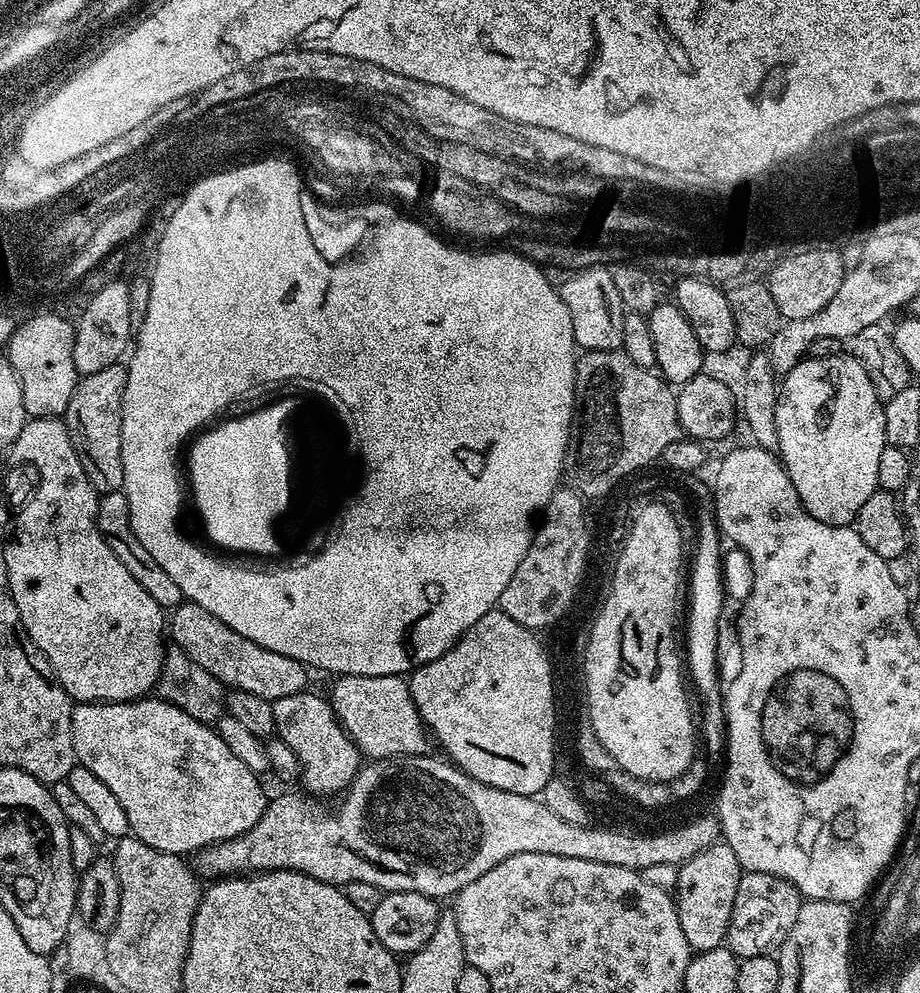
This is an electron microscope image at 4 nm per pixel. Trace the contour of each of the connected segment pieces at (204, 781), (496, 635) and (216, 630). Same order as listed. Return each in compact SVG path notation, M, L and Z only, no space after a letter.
M141 698L109 704L77 703L72 709L72 733L79 767L90 770L114 793L122 810L126 810L129 833L154 850L184 858L187 852L195 854L211 844L238 838L238 834L246 834L262 818L262 810L268 805L269 797L264 796L261 777L230 751L215 727L190 718L186 710L178 710L169 700Z
M493 610L482 614L482 618L478 618L478 622L474 622L474 626L470 626L470 630L466 630L460 636L459 642L450 646L450 650L446 650L438 658L434 658L434 662L426 662L411 673L410 687L414 702L420 711L420 717L424 720L425 728L434 737L435 743L437 740L444 747L443 755L451 763L455 764L457 768L461 768L470 778L474 778L486 786L494 786L498 790L506 790L510 794L539 797L547 786L544 780L548 779L549 765L553 762L551 759L552 702L549 692L548 664L545 664L545 656L542 655L545 645L540 643L536 636L539 635L533 629L514 622L514 618L510 618L505 612Z
M182 603L170 612L170 640L175 647L182 649L186 658L198 662L206 674L214 674L214 678L225 689L246 690L246 694L258 694L258 698L273 701L278 698L290 698L290 694L305 691L309 669L299 664L294 658L286 658L286 654L274 654L274 650L266 650L250 638L242 638L242 634L230 630L226 622L218 622L214 614L202 610L197 604Z

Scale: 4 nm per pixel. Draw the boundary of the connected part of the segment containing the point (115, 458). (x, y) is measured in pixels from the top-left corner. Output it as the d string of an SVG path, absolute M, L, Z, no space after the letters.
M123 363L106 366L106 370L98 370L89 376L80 376L76 389L70 398L70 406L66 406L63 414L64 425L70 434L70 442L74 442L74 450L78 454L78 462L82 462L82 470L86 470L86 478L96 487L97 493L118 492L124 486L122 468L122 398L126 390L127 367Z

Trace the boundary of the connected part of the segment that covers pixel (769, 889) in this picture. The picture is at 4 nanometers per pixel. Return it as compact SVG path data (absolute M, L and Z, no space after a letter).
M744 872L738 882L738 895L734 898L734 910L728 927L727 948L740 960L765 955L768 948L779 945L791 930L798 916L802 897L799 890L786 878L770 873Z

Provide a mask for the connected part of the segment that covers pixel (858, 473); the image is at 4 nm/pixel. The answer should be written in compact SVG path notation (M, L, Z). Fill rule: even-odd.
M851 354L827 356L826 358L805 358L799 364L795 364L789 372L783 373L782 383L779 385L776 397L776 418L780 463L788 472L790 482L794 482L794 490L798 490L798 498L802 502L802 506L814 518L818 518L818 522L851 525L855 521L858 510L862 510L863 504L866 503L866 498L870 498L870 494L874 494L878 490L876 487L878 482L878 457L882 455L882 450L886 447L884 439L886 434L884 401L874 390L874 382L870 382L870 374L866 374L866 370Z

